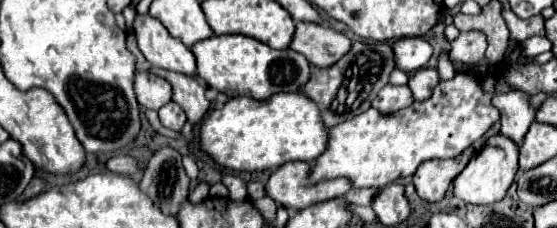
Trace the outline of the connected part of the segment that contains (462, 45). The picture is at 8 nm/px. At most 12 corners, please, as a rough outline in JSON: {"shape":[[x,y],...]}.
{"shape":[[482,32],[450,44],[450,62],[476,66],[486,52]]}

